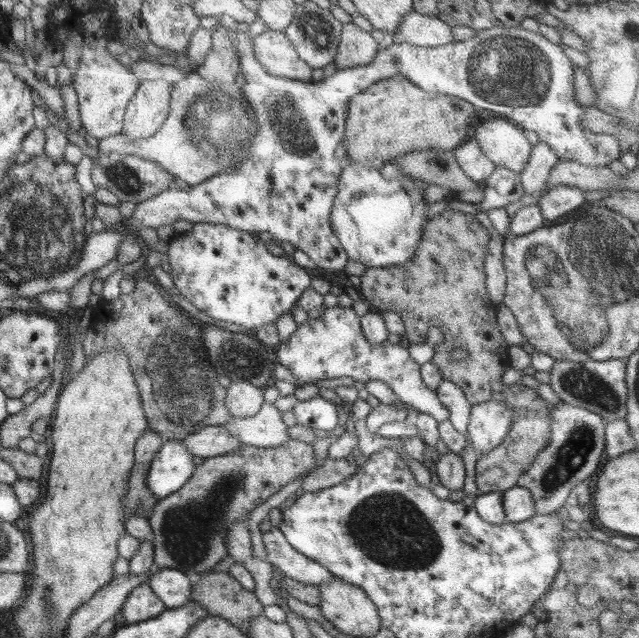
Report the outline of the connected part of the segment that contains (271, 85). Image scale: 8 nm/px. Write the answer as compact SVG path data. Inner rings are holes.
M497 25L495 28L490 29L478 29L475 33L474 37L469 37L462 39L460 41L456 41L455 43L446 44L445 46L439 46L437 48L427 48L424 46L419 46L416 44L411 44L408 42L397 43L387 46L386 48L380 48L376 57L369 63L360 67L353 68L344 68L337 69L336 72L333 72L332 75L324 75L323 80L319 81L304 81L304 80L291 80L286 78L281 78L278 76L273 76L271 73L266 71L266 68L258 61L258 58L255 56L254 48L252 47L252 39L246 31L246 27L243 26L241 28L237 28L236 30L232 30L230 28L225 28L224 32L227 34L227 37L234 44L234 48L236 48L238 59L240 62L240 72L245 77L245 84L241 86L241 91L244 94L244 99L248 102L250 107L252 108L252 112L255 114L255 121L257 121L256 125L256 133L254 137L250 140L250 144L248 146L248 155L246 159L238 164L238 167L233 169L232 171L223 171L217 173L215 176L209 177L207 180L204 180L201 184L196 184L192 187L174 187L164 190L160 192L157 196L153 196L148 198L147 200L143 200L143 202L139 202L135 207L132 217L133 220L130 222L123 223L120 227L115 229L107 229L96 234L91 233L85 241L82 254L80 254L80 258L77 263L74 263L74 266L70 267L70 270L67 272L62 272L62 274L56 274L55 276L50 276L49 278L44 278L43 276L39 276L38 278L34 278L33 280L28 280L27 282L21 282L16 286L17 294L16 297L27 298L29 300L34 300L36 296L39 294L49 291L54 291L57 289L58 291L62 291L63 289L70 289L72 286L77 284L77 281L88 272L91 272L93 269L99 269L102 266L105 266L111 260L116 258L116 250L120 240L123 235L127 233L135 234L136 230L134 230L134 226L138 224L144 224L149 228L154 228L157 230L160 226L166 224L172 224L173 221L176 220L189 220L192 223L205 223L205 224L224 224L229 228L234 228L237 230L244 230L245 232L250 233L260 233L260 232L269 232L276 238L276 242L282 242L283 240L290 242L299 250L303 250L306 252L317 264L317 267L324 268L325 270L341 270L347 264L349 260L348 254L344 251L342 244L337 240L336 234L333 232L330 216L331 211L334 205L335 195L338 191L338 178L340 177L340 172L342 171L340 162L337 161L335 157L335 150L337 150L337 146L342 142L342 138L344 137L344 132L346 129L346 121L345 121L345 110L347 108L347 102L353 98L356 94L359 94L363 90L367 90L370 86L373 86L379 80L385 80L387 78L394 78L396 74L400 74L410 80L415 86L418 86L421 90L425 90L431 95L433 94L444 94L445 96L456 96L457 98L462 98L466 100L469 104L472 104L475 109L485 109L493 112L493 114L501 114L505 116L505 119L512 124L521 127L524 130L533 130L538 134L538 140L541 144L549 145L554 153L558 156L559 160L566 161L570 160L573 162L578 162L579 164L583 164L585 166L608 166L610 162L617 160L620 156L619 153L623 148L623 144L621 140L617 137L613 137L609 134L593 134L590 130L583 128L583 114L584 107L581 106L575 100L575 93L573 88L573 63L571 60L563 53L563 49L561 49L560 45L554 44L549 41L547 38L543 37L540 32L533 33L532 31L527 31L527 29L523 29L521 25L519 27L505 27L504 25Z

